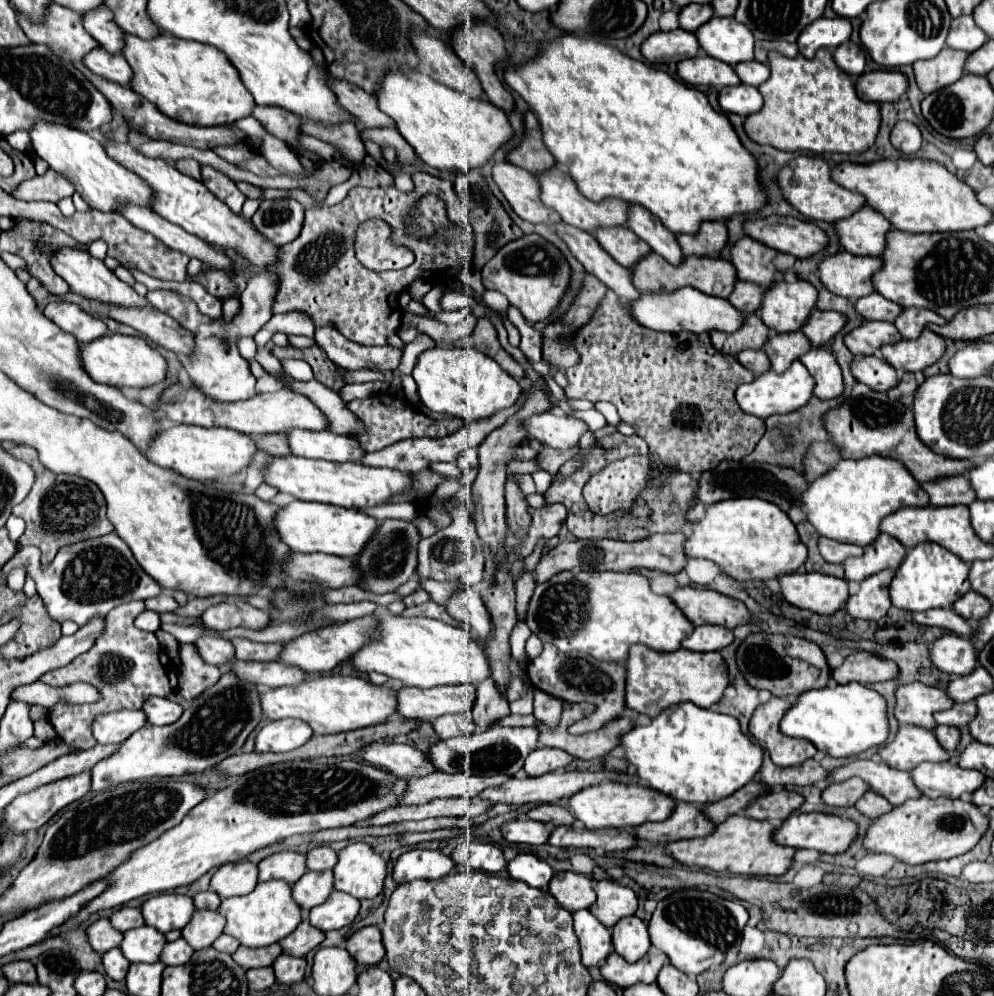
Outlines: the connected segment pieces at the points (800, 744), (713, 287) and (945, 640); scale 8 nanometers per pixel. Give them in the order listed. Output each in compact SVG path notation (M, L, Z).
M774 697L774 699L770 699L766 705L760 705L756 711L754 711L754 715L752 715L752 719L750 719L750 733L754 735L754 739L762 745L762 747L766 747L766 751L770 753L770 759L774 761L774 765L778 765L778 767L798 767L798 765L802 765L806 759L812 759L814 755L816 755L816 747L810 743L810 741L806 741L806 739L790 739L790 737L784 737L782 733L780 733L780 717L784 715L784 711L790 707L790 701L786 701L786 699L780 699L780 697Z
M650 251L646 253L634 267L632 267L632 283L638 291L674 291L678 287L694 287L706 295L714 297L728 297L734 289L736 281L736 269L730 261L720 257L698 257L698 255L686 255L680 265L670 265L664 257Z
M944 635L930 645L930 661L948 675L968 675L976 665L976 653L968 637Z

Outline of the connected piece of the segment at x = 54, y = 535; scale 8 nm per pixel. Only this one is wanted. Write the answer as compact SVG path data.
M14 447L8 453L14 459L26 461L36 473L32 491L28 493L28 497L22 503L18 503L12 509L12 513L26 521L26 531L18 539L18 547L26 547L26 545L38 547L42 551L42 565L48 565L62 545L72 545L76 541L102 537L102 535L114 531L112 523L106 519L104 495L98 491L98 487L94 483L90 483L82 477L76 477L76 475L56 475L56 473L44 469L38 463L38 455L32 447Z

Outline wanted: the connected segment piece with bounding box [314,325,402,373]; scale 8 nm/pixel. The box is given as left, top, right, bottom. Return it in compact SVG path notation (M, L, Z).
M332 325L318 327L314 339L320 347L324 347L326 355L336 365L346 367L348 371L372 369L372 371L392 373L402 357L402 351L398 351L392 345L362 347L358 343L352 343L346 337L342 337L342 333L338 333L338 329L334 329Z

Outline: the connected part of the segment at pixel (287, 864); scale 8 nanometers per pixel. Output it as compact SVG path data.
M280 851L264 861L258 863L258 879L270 881L270 879L284 879L286 883L294 885L308 869L306 869L306 855L294 853L294 851Z

